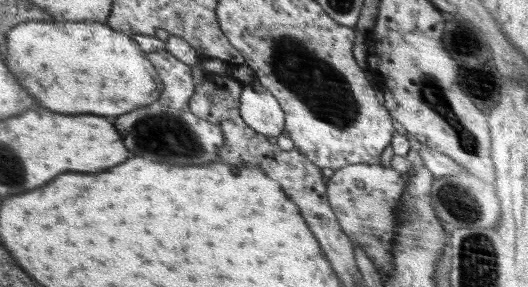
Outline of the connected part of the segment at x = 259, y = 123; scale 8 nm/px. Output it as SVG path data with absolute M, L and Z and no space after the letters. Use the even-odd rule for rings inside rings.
M258 80L244 85L240 97L243 121L254 131L277 137L286 129L286 114L278 99Z

